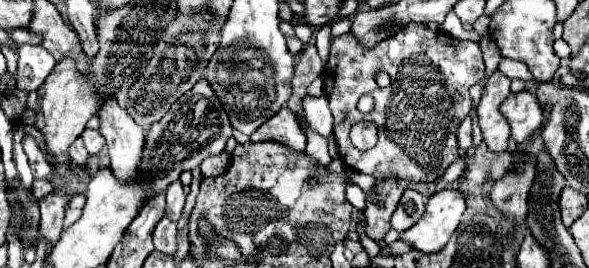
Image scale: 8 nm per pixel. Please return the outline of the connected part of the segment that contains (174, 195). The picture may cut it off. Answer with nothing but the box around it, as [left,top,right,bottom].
[166,181,186,221]

